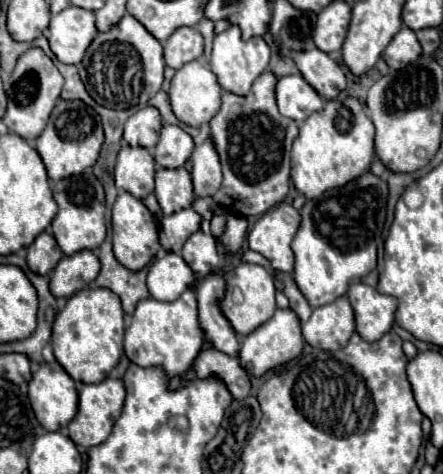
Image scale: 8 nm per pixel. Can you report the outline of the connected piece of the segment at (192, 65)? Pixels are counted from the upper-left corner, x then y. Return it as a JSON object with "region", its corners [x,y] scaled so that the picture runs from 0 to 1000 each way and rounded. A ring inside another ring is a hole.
{"region":[[[454,129],[418,133],[409,146],[400,146],[400,154],[386,171],[386,188],[381,188],[381,209],[386,209],[395,247],[431,268],[454,268],[454,264],[472,259],[472,251],[481,251],[481,243],[490,243],[490,234],[499,226],[499,192],[503,188],[490,175],[490,162],[481,158],[481,150],[472,141],[463,141]]]}

